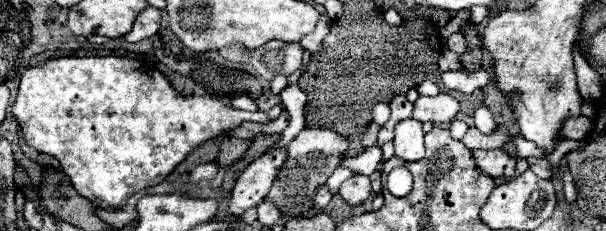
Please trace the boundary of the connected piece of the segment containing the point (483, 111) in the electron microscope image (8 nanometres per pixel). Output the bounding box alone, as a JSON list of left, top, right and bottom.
[474,106,498,132]

